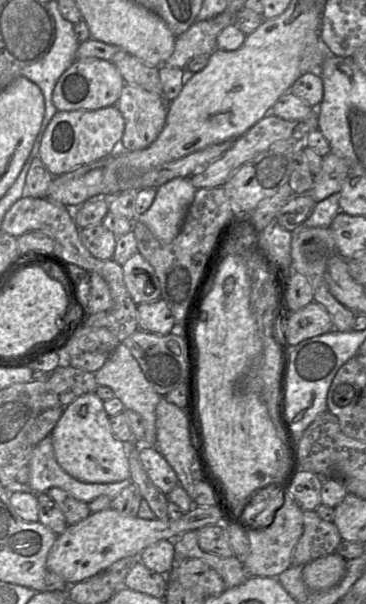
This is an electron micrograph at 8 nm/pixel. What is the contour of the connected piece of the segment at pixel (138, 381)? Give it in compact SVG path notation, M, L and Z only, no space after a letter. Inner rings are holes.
M120 343L103 366L94 374L98 386L110 387L113 390L115 397L122 401L125 409L133 410L144 418L146 422L145 436L142 442L134 443L140 443L140 447L156 447L156 407L162 397L148 381L129 348L123 343Z

